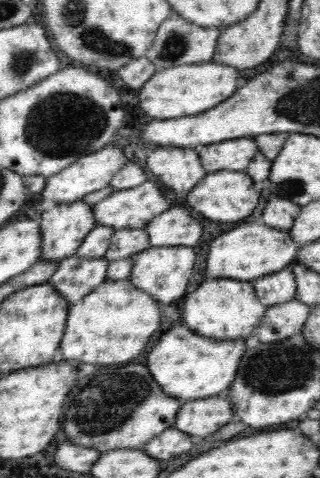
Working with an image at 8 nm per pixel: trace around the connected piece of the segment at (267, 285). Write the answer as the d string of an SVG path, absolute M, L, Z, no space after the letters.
M278 270L252 283L261 304L266 308L295 299L297 283L291 270Z

